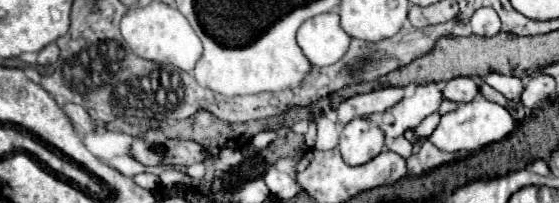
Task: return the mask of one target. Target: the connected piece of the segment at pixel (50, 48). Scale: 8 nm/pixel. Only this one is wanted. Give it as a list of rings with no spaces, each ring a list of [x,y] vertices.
[[[48,44],[46,48],[42,48],[40,52],[38,52],[38,60],[36,60],[36,64],[40,64],[40,66],[46,66],[46,64],[54,64],[56,62],[56,58],[58,58],[58,46],[56,44]]]

